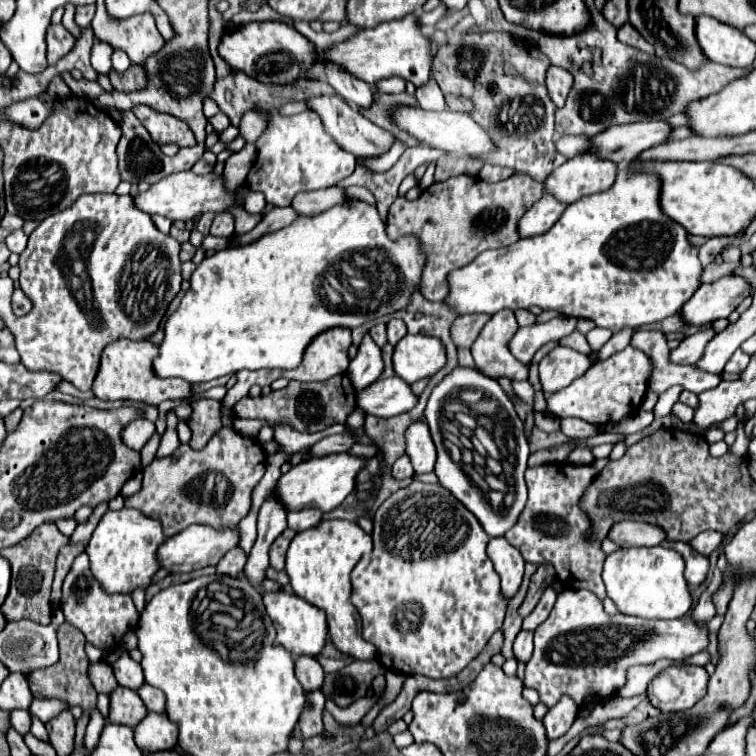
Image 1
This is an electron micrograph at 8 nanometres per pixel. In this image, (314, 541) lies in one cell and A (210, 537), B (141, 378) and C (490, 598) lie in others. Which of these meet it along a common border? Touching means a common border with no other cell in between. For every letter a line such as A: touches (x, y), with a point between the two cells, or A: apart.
A: apart
B: apart
C: touches (355, 605)

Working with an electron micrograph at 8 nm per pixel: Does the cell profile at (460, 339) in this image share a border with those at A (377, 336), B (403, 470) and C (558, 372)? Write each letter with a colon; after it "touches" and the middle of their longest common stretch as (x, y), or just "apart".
A: apart
B: apart
C: apart

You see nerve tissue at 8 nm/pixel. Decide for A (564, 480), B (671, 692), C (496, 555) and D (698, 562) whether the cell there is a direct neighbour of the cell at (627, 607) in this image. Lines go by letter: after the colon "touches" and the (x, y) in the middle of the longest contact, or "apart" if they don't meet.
A: touches (602, 578)
B: apart
C: apart
D: touches (683, 562)

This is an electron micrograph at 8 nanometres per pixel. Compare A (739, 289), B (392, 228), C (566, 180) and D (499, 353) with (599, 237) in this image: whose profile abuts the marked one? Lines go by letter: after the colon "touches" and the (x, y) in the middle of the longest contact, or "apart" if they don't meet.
A: touches (691, 296)
B: touches (471, 262)
C: touches (597, 192)
D: touches (502, 309)

